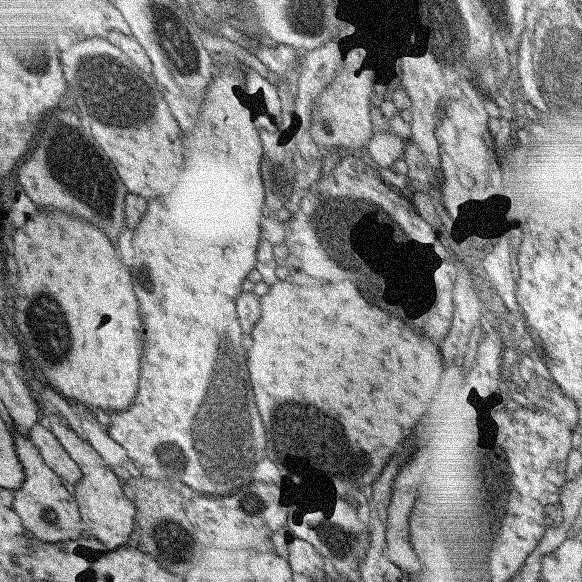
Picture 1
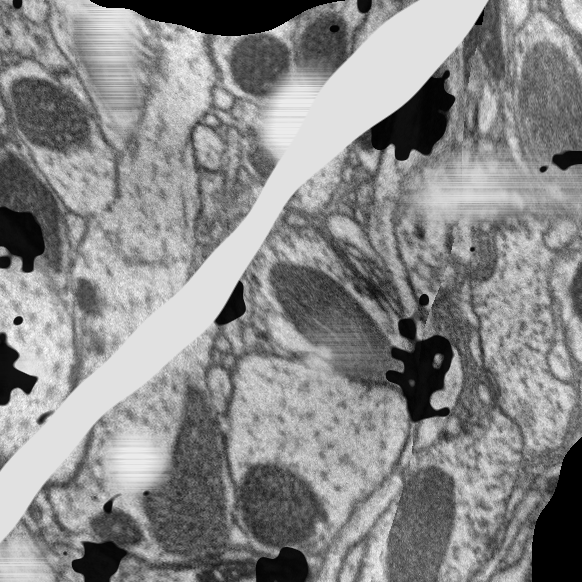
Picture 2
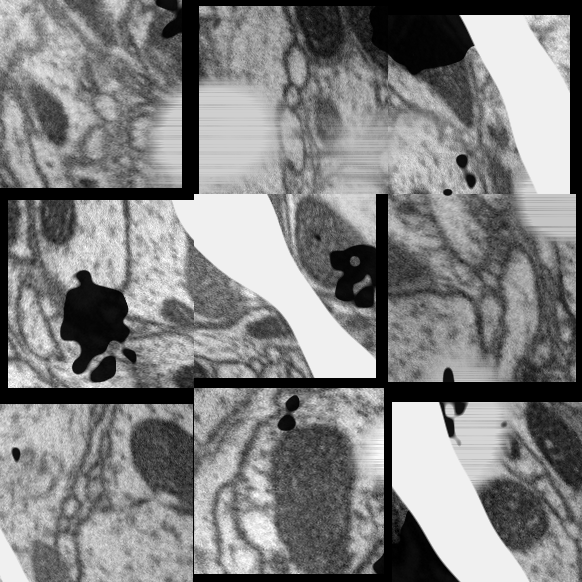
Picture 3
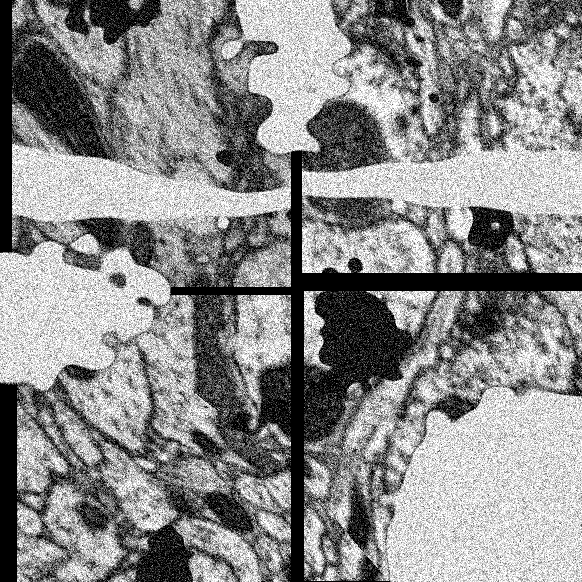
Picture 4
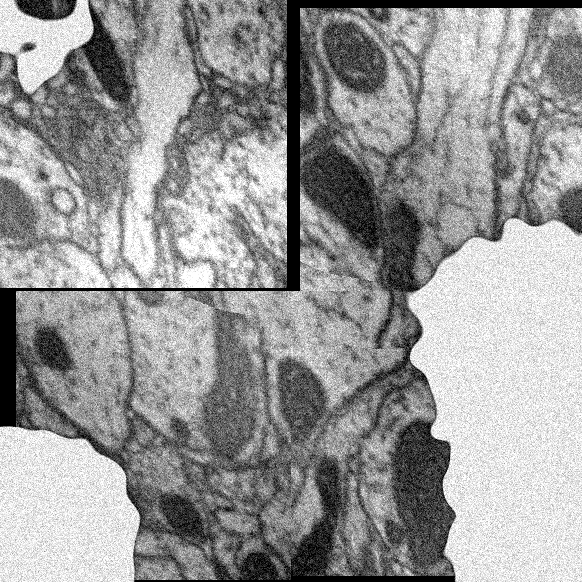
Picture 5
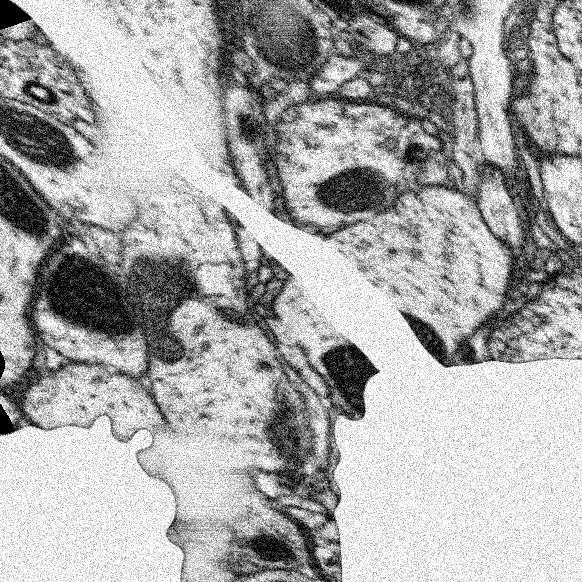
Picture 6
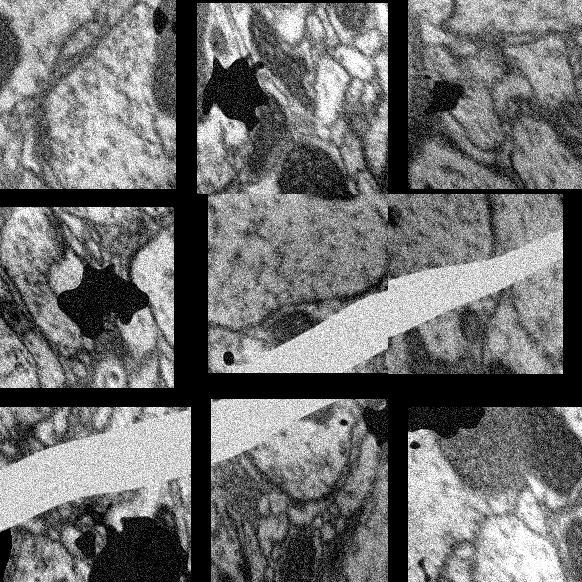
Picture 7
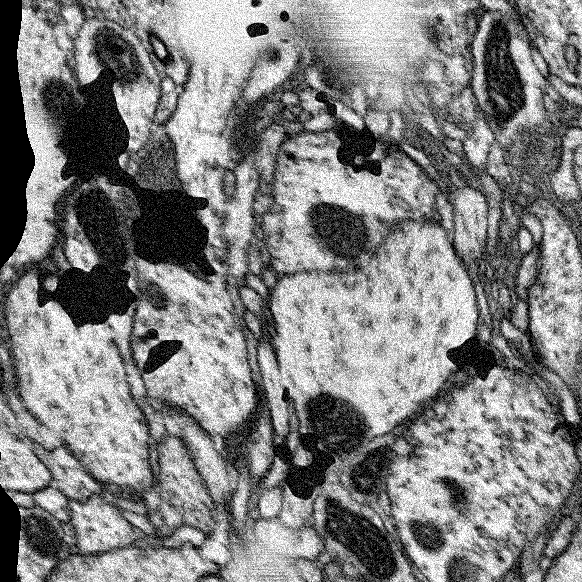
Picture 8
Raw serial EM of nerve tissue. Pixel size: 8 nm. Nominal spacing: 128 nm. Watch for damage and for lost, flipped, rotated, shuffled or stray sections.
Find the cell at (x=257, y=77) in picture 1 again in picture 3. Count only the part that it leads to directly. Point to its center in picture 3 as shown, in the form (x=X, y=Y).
(x=292, y=138)

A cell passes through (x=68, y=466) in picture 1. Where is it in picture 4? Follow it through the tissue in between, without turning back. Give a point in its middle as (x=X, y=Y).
(x=76, y=429)

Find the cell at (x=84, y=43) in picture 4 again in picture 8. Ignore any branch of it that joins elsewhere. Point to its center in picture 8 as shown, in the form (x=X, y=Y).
(x=124, y=92)

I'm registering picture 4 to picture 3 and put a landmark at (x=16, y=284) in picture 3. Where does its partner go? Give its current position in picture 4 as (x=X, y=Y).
(x=57, y=407)

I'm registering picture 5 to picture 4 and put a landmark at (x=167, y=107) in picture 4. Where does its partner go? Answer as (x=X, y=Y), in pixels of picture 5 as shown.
(x=460, y=171)

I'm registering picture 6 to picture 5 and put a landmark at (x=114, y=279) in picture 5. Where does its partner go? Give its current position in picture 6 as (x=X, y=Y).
(x=502, y=229)

